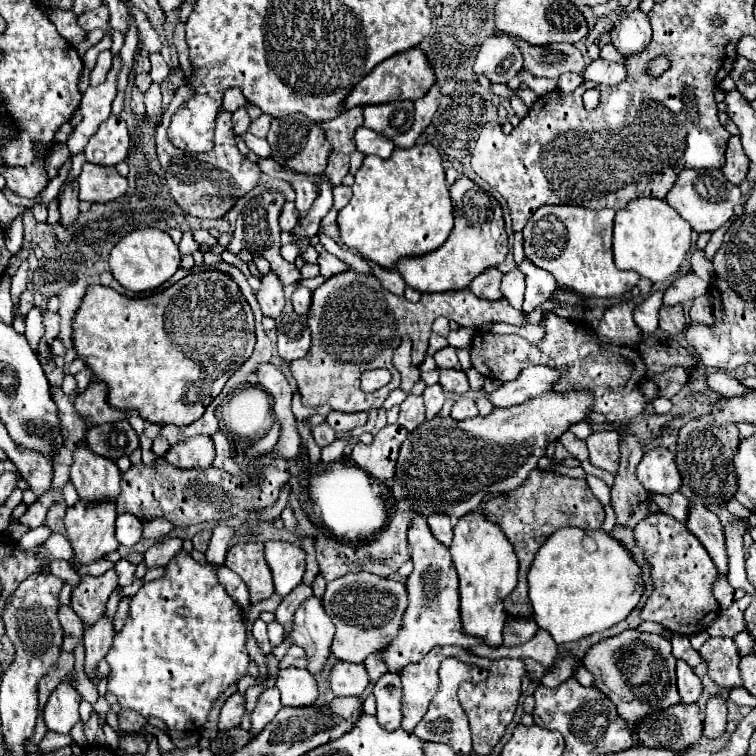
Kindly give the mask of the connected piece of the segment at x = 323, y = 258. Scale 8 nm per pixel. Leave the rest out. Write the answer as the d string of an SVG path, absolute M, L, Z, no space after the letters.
M328 252L320 254L318 264L320 264L320 274L322 274L324 278L330 278L330 276L336 276L336 274L340 274L340 272L348 272L348 270L350 270L350 266L348 266L346 262L338 260L336 256L332 256L332 254L328 254Z

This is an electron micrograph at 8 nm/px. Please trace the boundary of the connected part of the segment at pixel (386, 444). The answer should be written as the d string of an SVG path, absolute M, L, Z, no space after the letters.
M386 424L376 436L372 444L358 442L352 450L352 462L362 468L366 474L378 480L390 480L396 456L402 440L408 436L408 430L398 424Z

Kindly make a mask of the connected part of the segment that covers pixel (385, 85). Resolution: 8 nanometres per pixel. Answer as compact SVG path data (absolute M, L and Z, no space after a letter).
M412 48L412 52L400 52L400 56L392 56L392 60L384 60L384 64L378 64L356 88L348 94L344 100L344 110L354 106L368 106L368 104L380 104L380 102L394 102L394 100L418 100L422 98L430 86L434 84L434 72L422 54L420 48Z

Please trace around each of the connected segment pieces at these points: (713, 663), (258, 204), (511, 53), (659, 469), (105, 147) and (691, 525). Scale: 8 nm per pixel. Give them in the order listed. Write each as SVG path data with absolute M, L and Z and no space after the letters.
M710 638L702 648L700 656L708 666L708 676L724 688L740 688L740 650L732 638Z
M264 190L258 198L252 198L252 200L244 206L244 210L240 212L240 216L238 216L238 220L236 220L234 240L232 240L224 250L238 254L240 248L244 248L244 250L248 250L252 256L262 256L262 258L266 258L266 260L270 262L272 272L280 278L280 282L282 282L284 286L298 286L300 280L302 280L300 270L296 268L294 264L286 262L286 260L280 256L280 234L282 234L282 230L280 230L280 226L278 226L278 218L280 218L280 210L282 210L284 202L286 202L286 198L284 198L284 194L282 194L280 190Z
M488 36L482 42L482 46L478 50L478 56L474 60L474 72L486 76L490 82L502 82L502 84L506 84L512 76L516 76L520 72L520 68L522 68L520 50L506 36Z
M666 448L648 450L636 468L636 476L648 492L666 496L676 492L682 482L674 462L674 454Z
M110 116L100 124L98 132L86 144L86 160L100 166L116 166L124 162L130 150L130 134L120 116Z
M690 500L686 528L704 544L704 548L712 556L718 572L726 574L728 558L726 558L726 546L724 546L724 528L722 528L718 516L714 512L710 512L704 504Z

